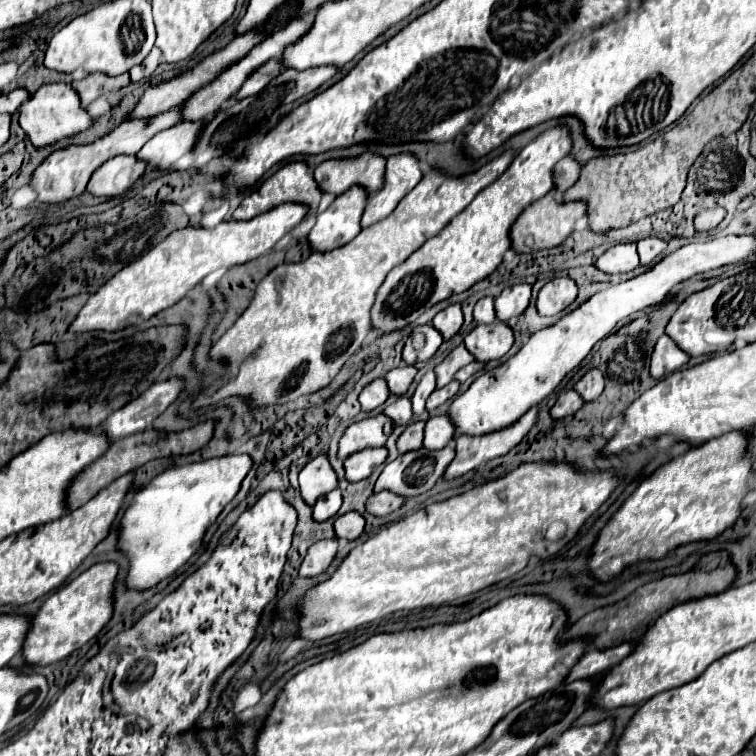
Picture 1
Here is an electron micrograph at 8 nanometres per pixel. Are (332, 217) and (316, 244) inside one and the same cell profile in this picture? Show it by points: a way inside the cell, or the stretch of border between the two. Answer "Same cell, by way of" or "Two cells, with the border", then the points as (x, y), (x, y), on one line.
Same cell, by way of (326, 226)

